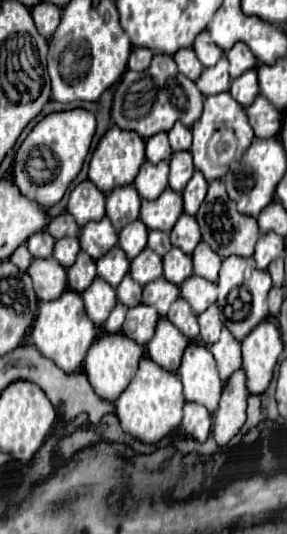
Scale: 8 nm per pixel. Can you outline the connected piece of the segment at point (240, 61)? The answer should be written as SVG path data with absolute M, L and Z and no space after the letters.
M236 43L228 53L226 53L226 57L228 57L228 61L230 61L230 77L232 79L236 79L236 77L240 77L244 71L248 71L248 69L252 69L252 67L256 67L256 57L254 57L254 53L248 49L248 45L244 45L244 43Z

